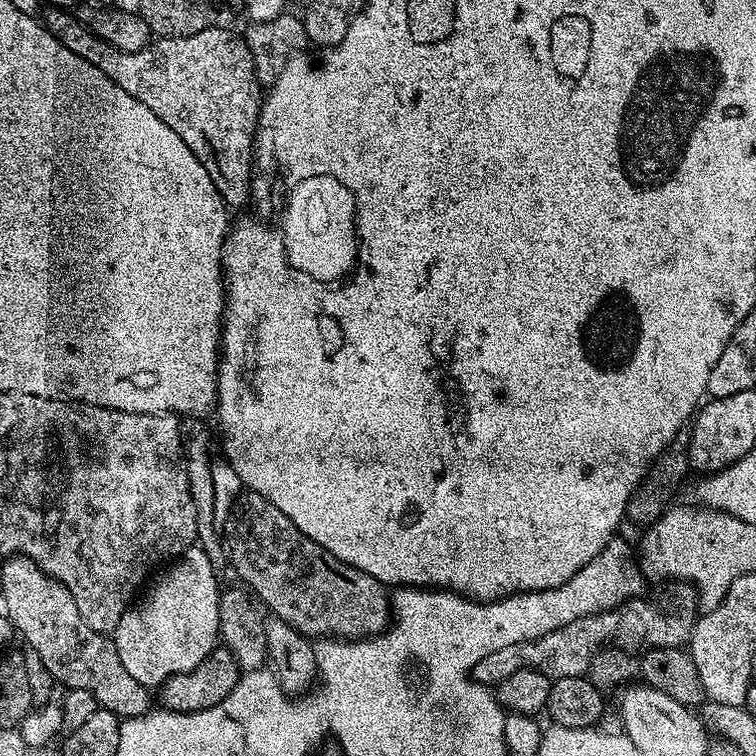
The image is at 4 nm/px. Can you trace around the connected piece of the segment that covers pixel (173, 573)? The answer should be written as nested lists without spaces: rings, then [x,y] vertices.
[[[193,546],[175,557],[164,570],[165,572],[156,581],[153,579],[147,585],[148,593],[146,588],[143,595],[122,614],[114,633],[114,643],[118,650],[118,658],[122,658],[122,666],[126,666],[134,682],[145,686],[159,686],[175,672],[194,670],[194,666],[198,666],[218,647],[220,640],[218,606],[222,586],[216,582],[218,570],[210,562],[208,555],[200,547]]]

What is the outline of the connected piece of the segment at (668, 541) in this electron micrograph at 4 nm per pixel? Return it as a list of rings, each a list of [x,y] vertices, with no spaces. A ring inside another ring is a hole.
[[[703,506],[676,507],[669,507],[645,529],[646,534],[636,548],[638,567],[650,580],[670,578],[691,584],[696,589],[699,607],[708,611],[722,602],[734,579],[755,571],[744,564],[744,552],[712,552],[712,520],[728,520],[731,515]],[[700,516],[712,516],[712,520],[700,520]]]

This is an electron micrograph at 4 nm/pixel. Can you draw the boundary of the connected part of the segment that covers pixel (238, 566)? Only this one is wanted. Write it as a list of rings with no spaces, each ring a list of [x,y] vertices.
[[[245,491],[243,495],[237,498],[236,505],[229,510],[224,528],[222,524],[226,556],[230,564],[232,560],[233,570],[245,580],[243,583],[247,591],[265,609],[268,607],[275,619],[286,622],[302,636],[337,640],[362,640],[378,636],[389,627],[392,615],[390,592],[378,582],[378,578],[370,578],[370,574],[342,562],[321,544],[306,538],[306,534],[302,534],[302,530],[298,530],[298,526],[294,526],[294,522],[290,522],[282,510],[278,510],[278,506],[262,498],[262,494]]]

